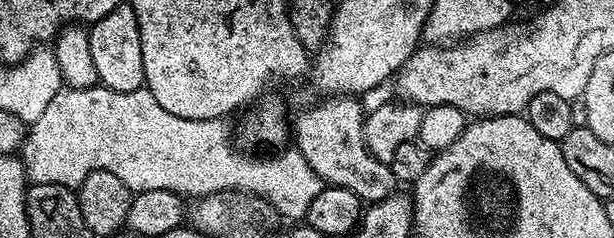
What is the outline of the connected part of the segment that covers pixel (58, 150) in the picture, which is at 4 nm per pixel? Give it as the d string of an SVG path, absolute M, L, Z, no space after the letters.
M69 86L61 87L58 94L54 94L54 98L50 102L50 106L46 106L42 118L38 118L26 132L26 139L22 145L22 159L24 161L24 171L27 172L29 181L32 184L61 184L73 190L79 189L80 183L86 179L91 172L98 170L106 170L110 174L114 174L114 178L122 178L122 182L126 182L126 186L133 194L137 192L145 192L146 190L170 190L178 192L188 198L199 198L201 196L209 196L215 192L247 192L250 196L258 196L262 200L267 200L277 213L280 212L286 219L292 220L288 222L300 222L307 217L310 210L310 202L314 202L314 198L318 198L318 194L326 186L325 182L310 166L310 162L303 157L299 149L295 146L285 147L283 150L277 151L275 154L264 154L261 160L251 160L248 156L243 156L238 149L232 145L232 136L234 140L234 132L227 128L223 119L219 120L191 120L190 118L178 118L178 114L170 114L170 110L162 110L162 106L158 106L158 102L154 102L154 94L148 92L147 87L139 88L133 92L119 92L118 90L110 90L103 86L95 86L92 88L71 88Z

